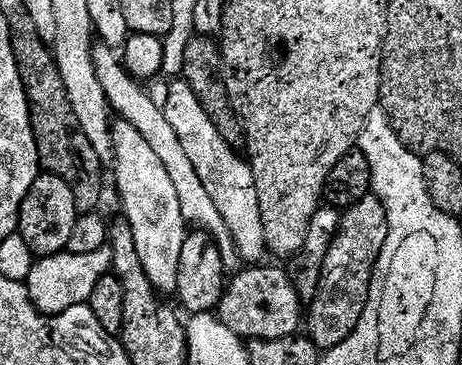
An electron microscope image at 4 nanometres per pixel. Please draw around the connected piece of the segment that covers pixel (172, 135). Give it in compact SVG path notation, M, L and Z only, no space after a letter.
M96 44L92 47L92 59L94 68L98 72L98 81L102 84L102 92L106 92L106 100L112 107L112 113L121 122L134 124L138 132L150 144L150 149L162 160L166 173L174 183L178 192L178 204L182 204L182 216L189 227L199 228L208 234L214 241L218 252L222 256L222 264L225 271L236 272L241 269L242 259L234 240L230 236L230 228L226 228L226 220L222 220L222 212L214 208L214 200L210 200L210 192L206 192L202 180L198 180L198 172L194 172L194 164L187 158L174 127L170 120L166 120L164 107L156 102L143 90L141 83L129 74L124 66L121 55L113 47L105 44Z

